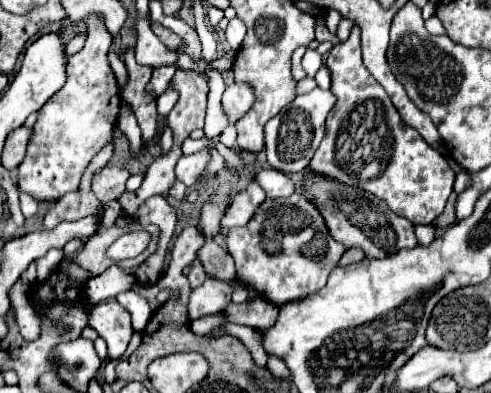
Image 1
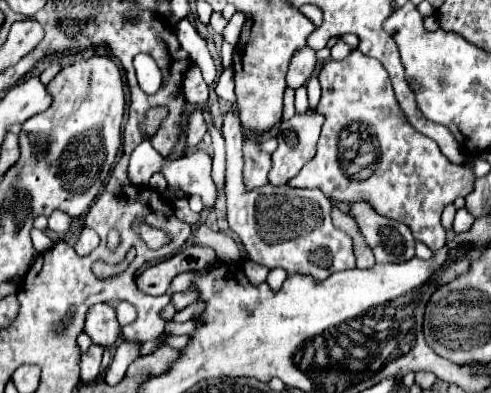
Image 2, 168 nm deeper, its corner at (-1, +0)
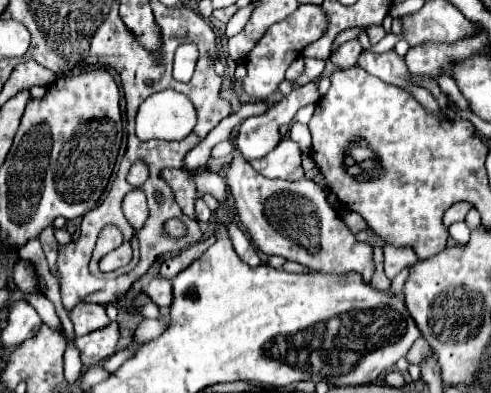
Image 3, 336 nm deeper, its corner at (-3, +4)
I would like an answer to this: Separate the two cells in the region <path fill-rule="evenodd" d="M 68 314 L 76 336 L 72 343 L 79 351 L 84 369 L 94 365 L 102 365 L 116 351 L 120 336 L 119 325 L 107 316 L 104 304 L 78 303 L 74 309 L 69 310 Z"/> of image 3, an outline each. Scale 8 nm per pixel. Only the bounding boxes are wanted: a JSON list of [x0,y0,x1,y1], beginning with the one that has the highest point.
[[68,303,111,337],[72,321,119,369]]

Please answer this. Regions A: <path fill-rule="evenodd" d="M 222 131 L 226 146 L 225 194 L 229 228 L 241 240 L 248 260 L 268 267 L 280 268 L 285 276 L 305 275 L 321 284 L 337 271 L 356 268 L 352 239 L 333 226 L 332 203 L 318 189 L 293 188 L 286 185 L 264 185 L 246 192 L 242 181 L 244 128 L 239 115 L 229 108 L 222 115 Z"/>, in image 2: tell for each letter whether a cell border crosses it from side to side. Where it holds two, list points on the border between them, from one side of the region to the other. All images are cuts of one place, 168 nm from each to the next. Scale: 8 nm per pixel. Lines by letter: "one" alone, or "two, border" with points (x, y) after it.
A: one

